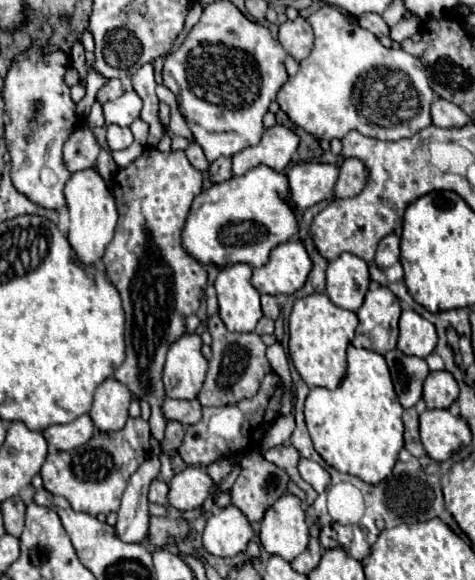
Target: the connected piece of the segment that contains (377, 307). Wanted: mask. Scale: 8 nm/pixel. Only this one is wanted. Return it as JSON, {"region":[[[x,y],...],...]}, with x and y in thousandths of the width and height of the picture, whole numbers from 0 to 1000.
{"region":[[[796,495],[787,502],[775,502],[766,512],[766,526],[754,533],[754,550],[758,560],[749,574],[762,581],[762,598],[783,602],[779,588],[779,571],[787,564],[804,564],[817,571],[817,595],[813,602],[800,602],[804,609],[834,602],[834,584],[838,584],[838,555],[842,550],[842,519],[838,512],[817,498],[817,495]]]}

